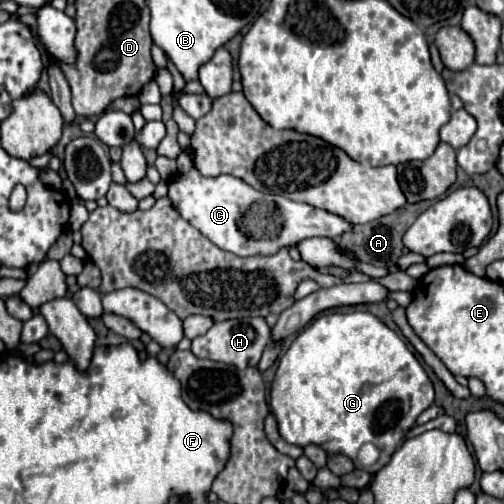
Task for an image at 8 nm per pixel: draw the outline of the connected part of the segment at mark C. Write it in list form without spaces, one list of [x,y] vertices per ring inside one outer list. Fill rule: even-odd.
[[[196,168],[186,174],[178,174],[174,180],[170,180],[168,198],[172,200],[180,216],[186,218],[192,226],[196,226],[218,248],[238,256],[268,256],[278,252],[282,246],[294,246],[304,238],[338,238],[344,232],[352,230],[352,224],[348,224],[348,220],[344,220],[342,216],[330,214],[310,204],[292,202],[276,194],[258,192],[244,180],[234,176],[206,178]],[[278,204],[290,206],[290,212],[284,212]]]

